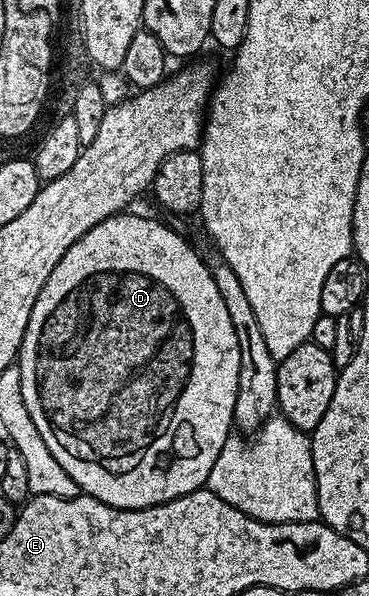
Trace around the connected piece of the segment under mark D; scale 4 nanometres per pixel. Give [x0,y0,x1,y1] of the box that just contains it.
[16,214,240,511]

